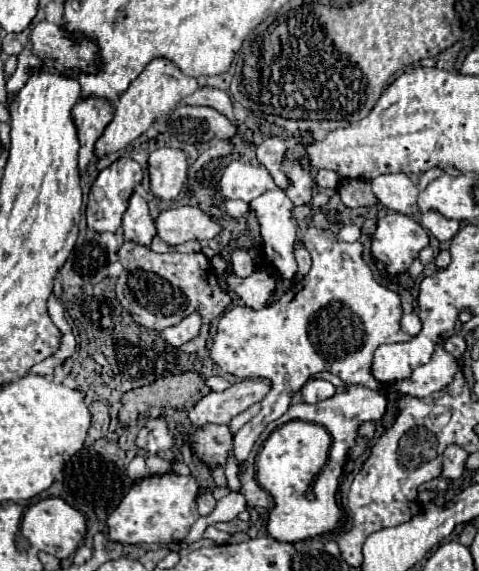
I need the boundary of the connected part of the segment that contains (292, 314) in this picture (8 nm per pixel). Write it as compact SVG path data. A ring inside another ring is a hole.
M322 209L312 215L312 221L302 237L304 247L310 251L310 273L294 283L276 303L252 311L246 305L238 305L224 313L218 323L210 357L224 371L240 379L267 378L272 381L272 393L262 399L262 411L248 421L234 437L234 455L238 461L246 461L254 441L262 429L286 413L292 397L320 371L328 369L348 385L362 385L372 391L382 391L388 401L398 401L404 395L424 399L436 391L442 391L454 379L458 365L456 359L444 349L444 337L440 337L432 359L412 371L408 379L380 383L372 375L374 351L382 343L410 341L410 335L402 331L402 301L400 295L380 285L366 265L360 241L338 241L330 229L336 219L336 209Z

